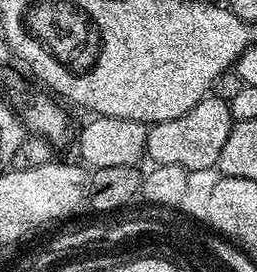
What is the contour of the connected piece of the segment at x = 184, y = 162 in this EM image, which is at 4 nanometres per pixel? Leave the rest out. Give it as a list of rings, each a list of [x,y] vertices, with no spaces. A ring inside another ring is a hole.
[[[214,96],[202,98],[185,116],[147,126],[146,157],[157,166],[179,166],[188,172],[207,170],[218,163],[221,147],[232,128],[229,101]]]

